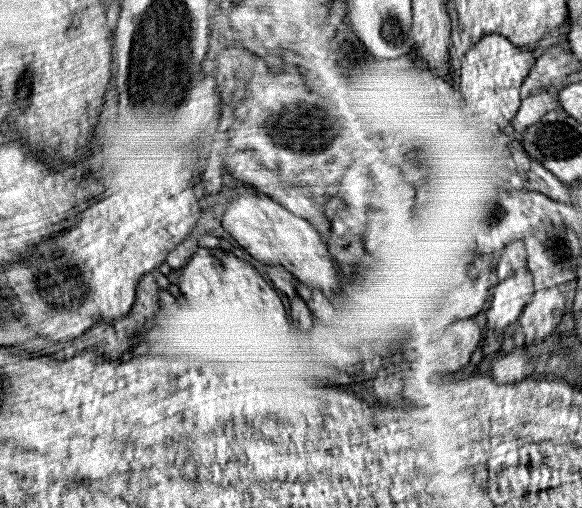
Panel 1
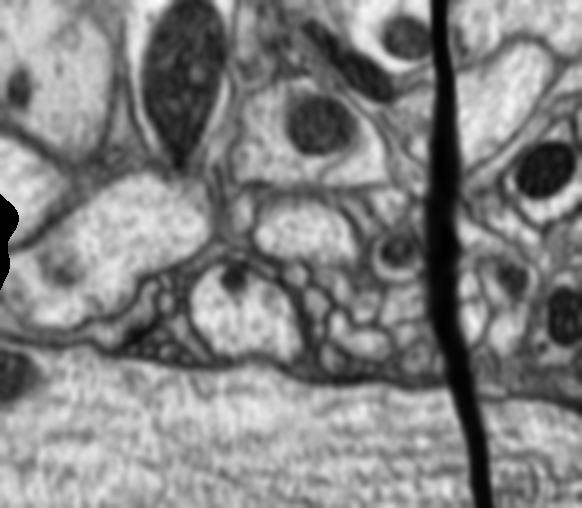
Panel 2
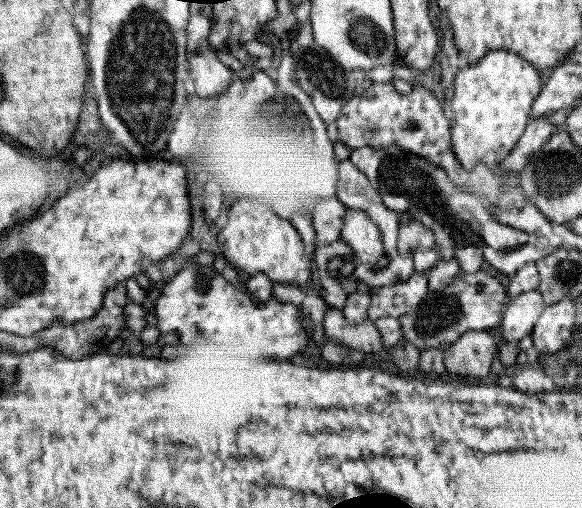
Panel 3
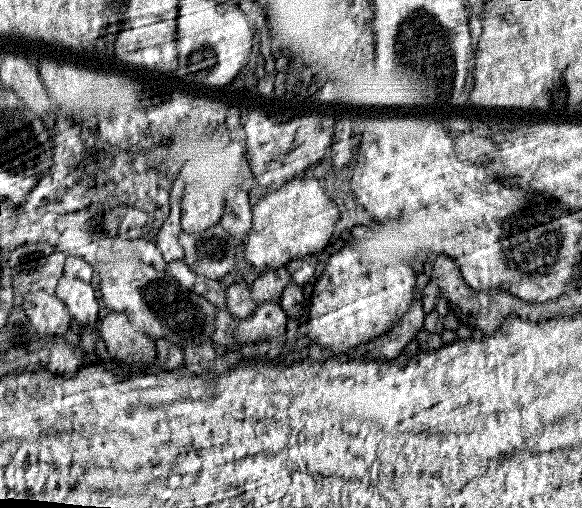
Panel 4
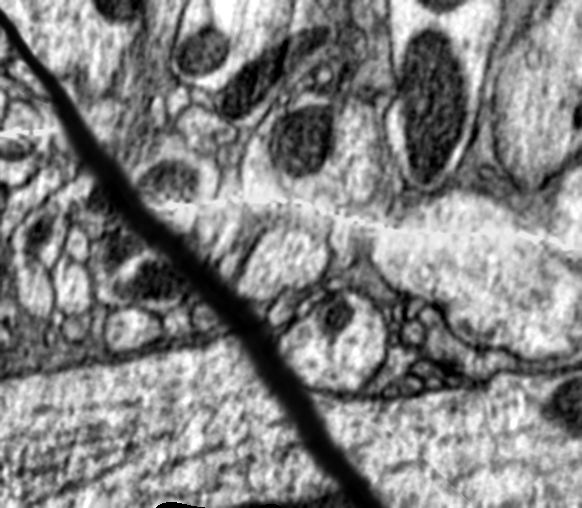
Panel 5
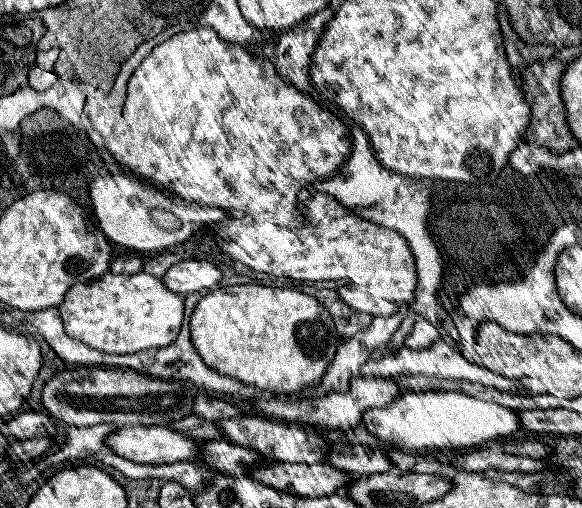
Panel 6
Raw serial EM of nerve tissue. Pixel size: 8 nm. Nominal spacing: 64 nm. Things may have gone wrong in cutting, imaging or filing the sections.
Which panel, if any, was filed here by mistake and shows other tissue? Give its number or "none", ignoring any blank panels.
6

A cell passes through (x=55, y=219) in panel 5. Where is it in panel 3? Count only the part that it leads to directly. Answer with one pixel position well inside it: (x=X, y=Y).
(x=565, y=273)

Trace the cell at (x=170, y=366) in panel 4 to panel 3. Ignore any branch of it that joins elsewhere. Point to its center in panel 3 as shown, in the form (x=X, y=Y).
(x=432, y=360)

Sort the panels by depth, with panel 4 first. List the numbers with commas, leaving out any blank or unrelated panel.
4, 1, 3, 2, 5

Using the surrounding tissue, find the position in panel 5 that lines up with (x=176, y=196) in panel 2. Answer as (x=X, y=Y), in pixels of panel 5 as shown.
(x=423, y=213)

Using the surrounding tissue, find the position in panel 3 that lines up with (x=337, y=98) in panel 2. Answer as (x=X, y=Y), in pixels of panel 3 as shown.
(x=292, y=93)

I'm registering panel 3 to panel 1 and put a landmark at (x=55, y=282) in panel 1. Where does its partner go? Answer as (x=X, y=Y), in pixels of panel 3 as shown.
(x=19, y=268)

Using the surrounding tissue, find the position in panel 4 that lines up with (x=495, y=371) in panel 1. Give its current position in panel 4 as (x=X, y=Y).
(x=79, y=361)

